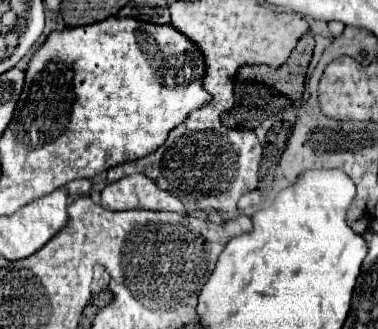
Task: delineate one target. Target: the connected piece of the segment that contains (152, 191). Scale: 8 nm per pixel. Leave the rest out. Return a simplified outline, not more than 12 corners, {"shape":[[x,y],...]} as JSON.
{"shape":[[143,174],[101,192],[105,210],[165,210],[187,214],[181,200]]}

